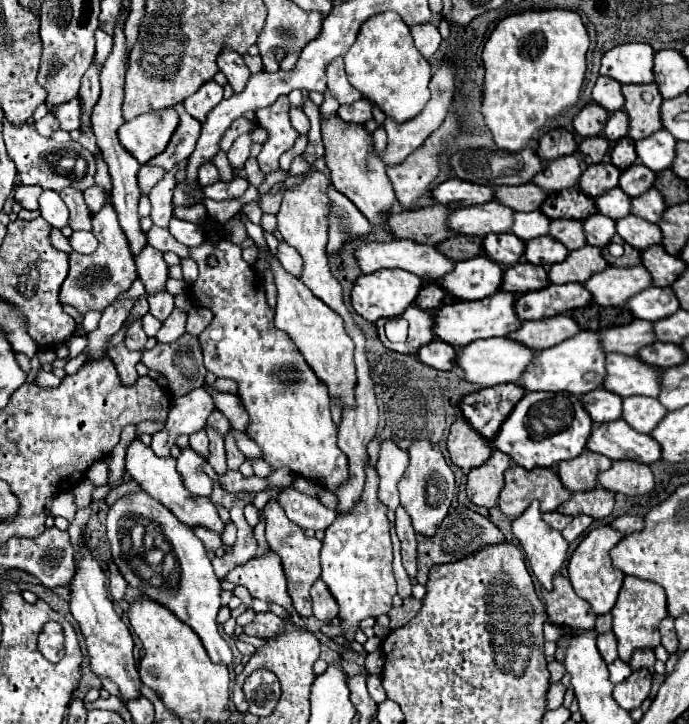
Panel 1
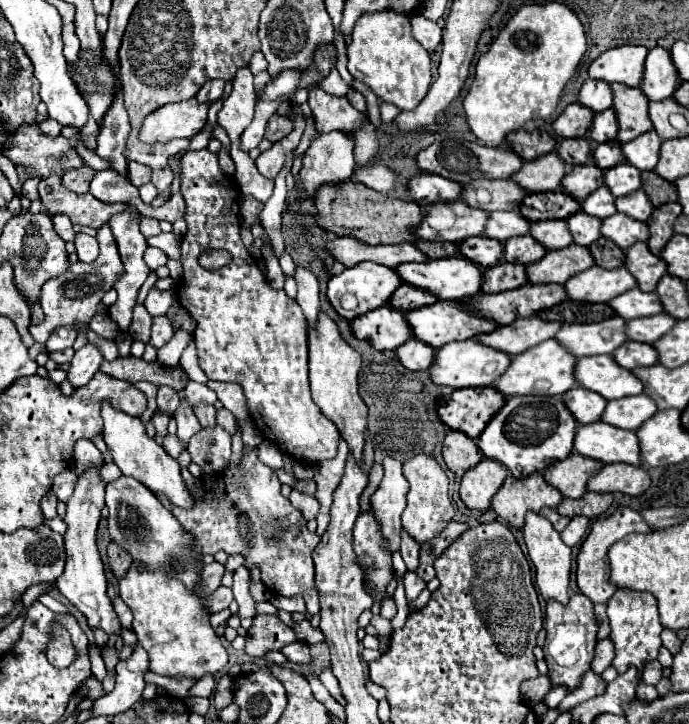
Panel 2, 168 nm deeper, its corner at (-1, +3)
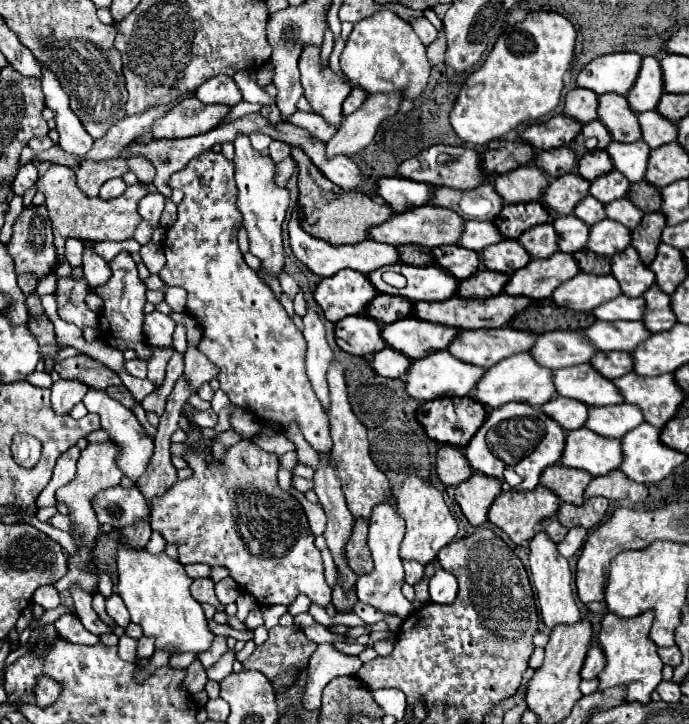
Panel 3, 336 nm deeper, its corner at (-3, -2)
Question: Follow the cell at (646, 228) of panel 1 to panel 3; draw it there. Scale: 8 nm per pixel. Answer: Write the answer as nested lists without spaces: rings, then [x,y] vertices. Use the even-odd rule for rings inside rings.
[[[602,220],[590,228],[588,250],[600,256],[614,256],[614,252],[622,252],[632,242],[632,230],[624,228],[620,222]]]

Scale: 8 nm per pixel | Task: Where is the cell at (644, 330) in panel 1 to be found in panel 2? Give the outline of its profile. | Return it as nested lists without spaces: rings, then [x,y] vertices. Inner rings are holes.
[[[610,317],[600,323],[586,325],[562,325],[554,339],[574,357],[602,355],[616,351],[624,341],[626,321],[622,317]]]

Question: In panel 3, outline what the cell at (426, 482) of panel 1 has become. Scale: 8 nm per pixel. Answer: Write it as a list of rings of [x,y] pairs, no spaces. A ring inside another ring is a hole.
[[[412,474],[404,480],[402,488],[396,492],[398,498],[398,512],[406,520],[406,536],[400,546],[400,556],[404,560],[416,560],[420,564],[432,562],[440,548],[450,544],[458,532],[456,520],[450,514],[444,496],[440,490],[436,490],[428,480],[420,478],[418,474]]]

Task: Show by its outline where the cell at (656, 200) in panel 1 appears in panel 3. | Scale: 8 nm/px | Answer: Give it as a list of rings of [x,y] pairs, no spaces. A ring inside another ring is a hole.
[[[620,198],[620,200],[608,202],[604,208],[606,208],[606,216],[608,218],[624,224],[630,230],[634,230],[636,224],[640,224],[640,220],[644,218],[640,208],[636,208],[628,198]]]

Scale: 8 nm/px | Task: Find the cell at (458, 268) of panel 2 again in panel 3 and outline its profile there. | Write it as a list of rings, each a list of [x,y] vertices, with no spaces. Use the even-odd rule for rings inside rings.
[[[394,264],[392,268],[380,268],[376,272],[368,274],[370,282],[374,284],[374,288],[382,294],[398,294],[404,296],[412,302],[418,300],[428,300],[428,302],[440,302],[440,300],[448,300],[452,296],[456,296],[456,288],[460,286],[460,280],[454,280],[454,276],[448,276],[448,272],[444,272],[444,268],[436,268],[436,266],[406,266],[406,264]],[[384,270],[392,270],[392,272],[400,272],[408,278],[408,284],[404,288],[394,288],[390,284],[386,284],[382,280]]]

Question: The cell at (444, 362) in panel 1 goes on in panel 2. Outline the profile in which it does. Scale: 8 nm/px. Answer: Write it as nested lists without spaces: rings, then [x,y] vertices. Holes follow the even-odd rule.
[[[408,339],[394,353],[396,359],[410,371],[424,371],[430,365],[430,347],[418,343],[416,339]]]

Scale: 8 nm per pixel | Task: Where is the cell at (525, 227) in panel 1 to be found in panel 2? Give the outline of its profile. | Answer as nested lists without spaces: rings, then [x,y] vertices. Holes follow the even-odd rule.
[[[494,211],[484,225],[484,235],[504,243],[514,235],[528,235],[530,221],[522,219],[518,211]]]

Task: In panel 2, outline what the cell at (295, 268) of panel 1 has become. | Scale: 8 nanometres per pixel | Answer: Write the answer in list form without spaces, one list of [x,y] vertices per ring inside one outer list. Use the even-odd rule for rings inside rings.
[[[296,267],[296,275],[294,275],[296,283],[298,283],[298,297],[296,303],[302,307],[306,321],[310,327],[314,327],[314,323],[318,321],[318,313],[320,313],[320,301],[318,301],[318,279],[312,271]]]

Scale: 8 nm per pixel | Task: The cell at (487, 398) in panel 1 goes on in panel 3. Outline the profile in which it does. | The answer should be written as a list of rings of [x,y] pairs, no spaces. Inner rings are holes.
[[[470,396],[436,398],[424,402],[418,408],[416,418],[424,424],[424,430],[432,440],[464,448],[480,430],[480,424],[484,424],[486,408],[480,408]]]

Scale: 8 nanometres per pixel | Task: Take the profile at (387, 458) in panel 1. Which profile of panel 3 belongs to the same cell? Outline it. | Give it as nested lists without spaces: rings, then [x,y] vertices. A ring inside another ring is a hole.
[[[392,492],[392,500],[388,500],[388,504],[378,504],[372,510],[370,530],[368,530],[368,546],[372,550],[374,570],[356,580],[356,594],[358,594],[360,602],[370,604],[384,614],[394,614],[394,616],[400,616],[402,620],[406,620],[414,608],[400,592],[400,586],[404,580],[404,568],[402,568],[402,560],[398,554],[402,538],[404,538],[404,518],[400,518],[400,514],[396,512],[396,496]]]

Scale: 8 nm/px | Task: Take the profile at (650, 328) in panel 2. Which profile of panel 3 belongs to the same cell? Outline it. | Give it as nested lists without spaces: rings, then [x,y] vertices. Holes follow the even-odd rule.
[[[642,320],[640,322],[594,322],[582,332],[602,352],[610,352],[610,350],[634,352],[638,344],[642,344],[650,336]]]

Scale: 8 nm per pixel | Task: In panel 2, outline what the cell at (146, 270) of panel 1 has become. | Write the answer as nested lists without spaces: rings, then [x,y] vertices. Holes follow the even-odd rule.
[[[152,289],[144,301],[144,307],[148,309],[150,317],[160,317],[168,311],[168,307],[176,301],[174,293],[172,291],[158,291],[158,289]]]

